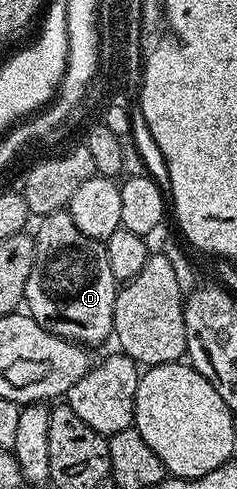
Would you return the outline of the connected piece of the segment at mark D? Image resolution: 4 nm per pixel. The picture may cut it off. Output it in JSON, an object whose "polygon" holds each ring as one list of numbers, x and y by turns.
{"polygon":[[66,209,42,215,39,231,34,231,35,259,33,272,25,284,23,302,26,313,50,334,61,336,88,348,112,337,113,308,117,283,113,268,109,268,106,245,98,238,90,238,73,224,73,216]]}

